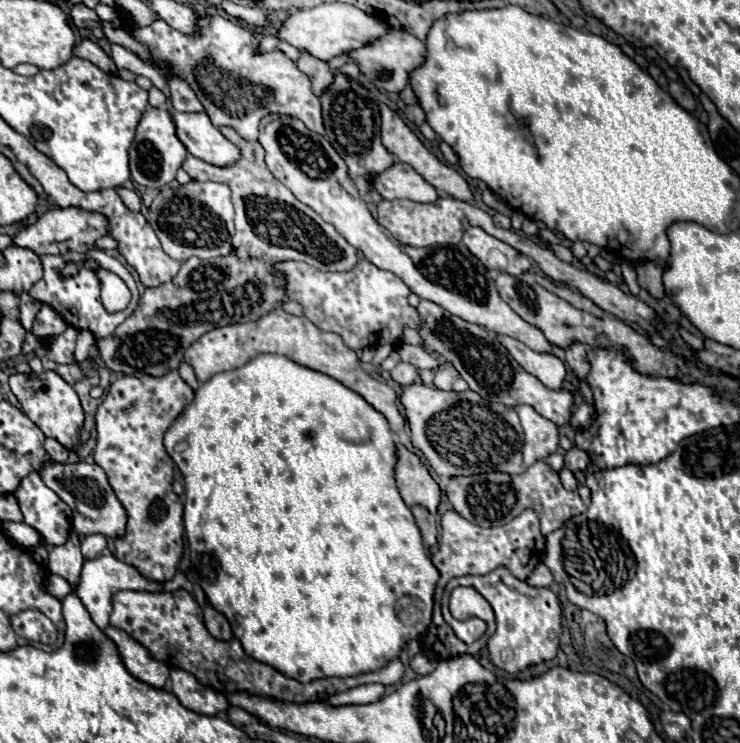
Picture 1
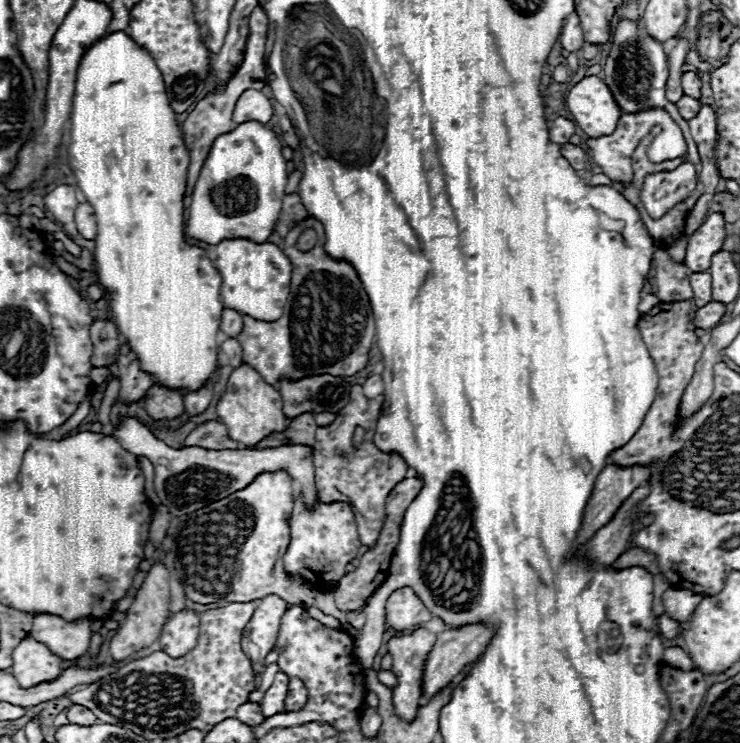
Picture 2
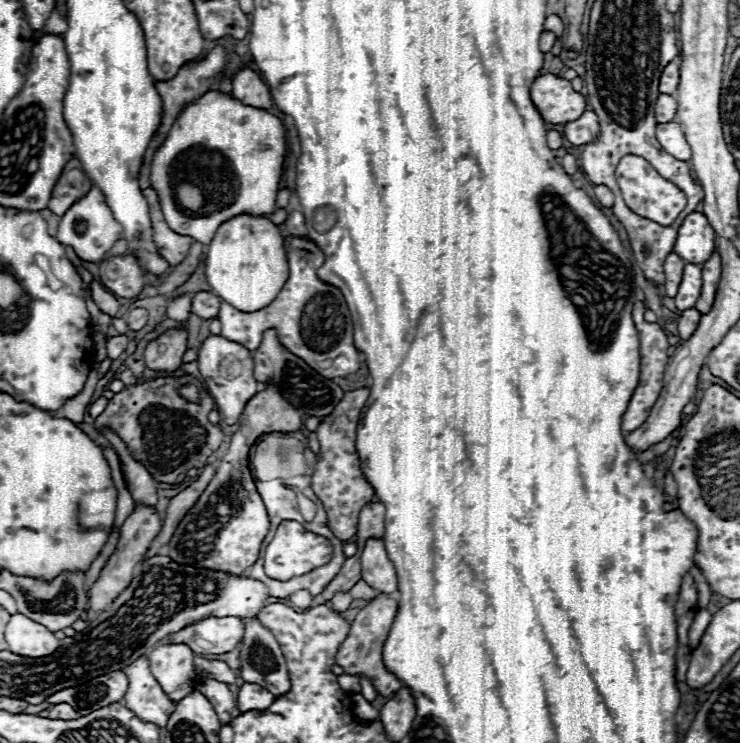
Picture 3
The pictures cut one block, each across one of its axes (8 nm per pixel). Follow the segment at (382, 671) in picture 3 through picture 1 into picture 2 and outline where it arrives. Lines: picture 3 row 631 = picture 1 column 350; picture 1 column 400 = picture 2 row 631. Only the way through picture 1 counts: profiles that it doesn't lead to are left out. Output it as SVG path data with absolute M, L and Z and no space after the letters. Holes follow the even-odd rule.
M416 628L412 634L404 634L404 636L394 636L390 642L388 642L388 652L394 660L392 664L392 674L396 676L398 680L398 686L392 690L392 700L394 700L394 708L396 708L396 714L400 718L404 718L406 722L412 722L418 714L418 708L420 708L420 700L422 700L422 678L424 678L424 664L426 664L426 658L432 650L436 642L436 634L428 632L426 628Z

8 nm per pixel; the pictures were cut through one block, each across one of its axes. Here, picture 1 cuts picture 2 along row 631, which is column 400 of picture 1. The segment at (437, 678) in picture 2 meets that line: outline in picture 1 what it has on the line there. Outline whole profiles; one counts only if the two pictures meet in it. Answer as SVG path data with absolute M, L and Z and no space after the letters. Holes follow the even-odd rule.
M398 446L396 482L406 506L420 504L430 514L436 514L440 504L440 488L432 480L424 462L404 446Z

